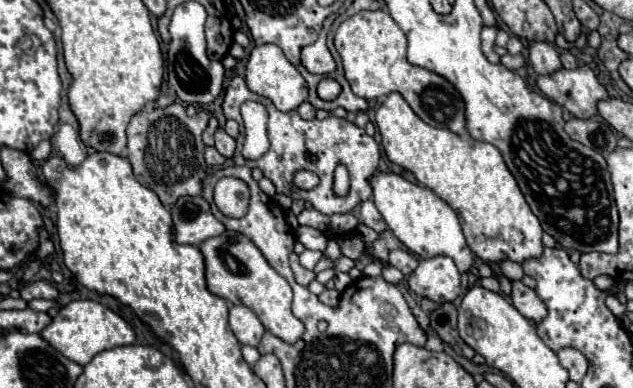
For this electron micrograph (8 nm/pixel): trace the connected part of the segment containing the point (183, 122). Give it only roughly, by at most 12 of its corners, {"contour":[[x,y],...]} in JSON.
{"contour":[[206,111],[128,125],[134,177],[162,203],[202,193]]}

